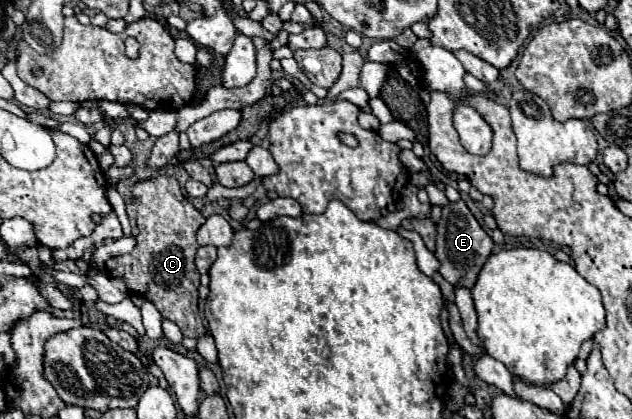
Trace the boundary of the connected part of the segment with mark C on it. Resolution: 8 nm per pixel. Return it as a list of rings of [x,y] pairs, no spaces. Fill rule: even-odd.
[[[157,175],[137,181],[131,187],[131,205],[137,217],[137,243],[129,255],[113,257],[107,261],[107,273],[121,275],[127,281],[131,293],[139,293],[155,303],[159,313],[179,325],[185,337],[197,339],[205,333],[199,315],[199,271],[195,267],[197,239],[195,233],[205,223],[205,217],[193,203],[181,193],[175,177]],[[179,231],[183,235],[179,235]]]

